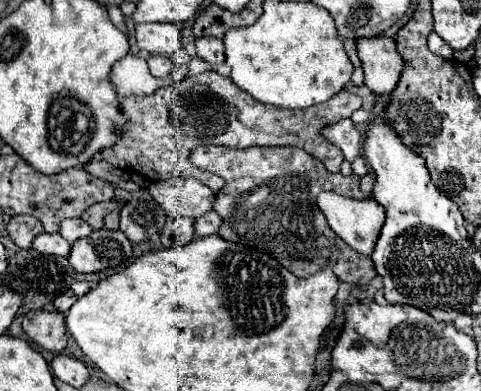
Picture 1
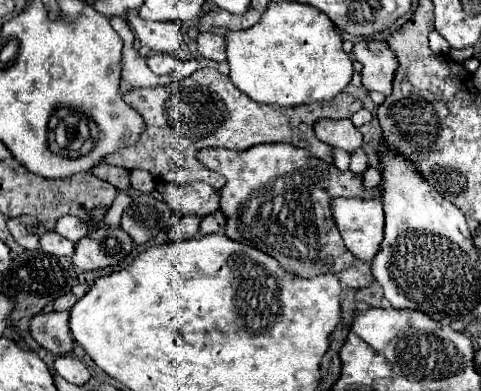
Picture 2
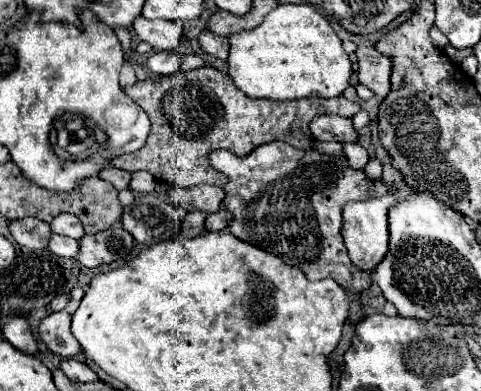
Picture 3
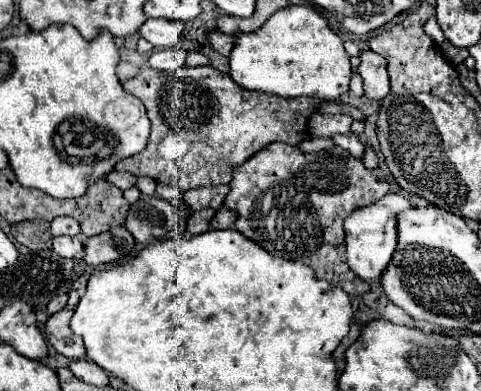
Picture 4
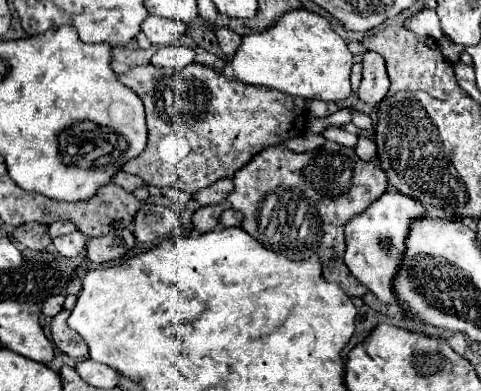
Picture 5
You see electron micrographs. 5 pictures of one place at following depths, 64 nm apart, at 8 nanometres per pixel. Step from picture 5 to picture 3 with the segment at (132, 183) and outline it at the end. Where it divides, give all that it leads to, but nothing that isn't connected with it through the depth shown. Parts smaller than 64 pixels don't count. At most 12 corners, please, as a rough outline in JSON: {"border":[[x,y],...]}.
{"border":[[104,168],[98,176],[116,190],[126,190],[130,172]]}

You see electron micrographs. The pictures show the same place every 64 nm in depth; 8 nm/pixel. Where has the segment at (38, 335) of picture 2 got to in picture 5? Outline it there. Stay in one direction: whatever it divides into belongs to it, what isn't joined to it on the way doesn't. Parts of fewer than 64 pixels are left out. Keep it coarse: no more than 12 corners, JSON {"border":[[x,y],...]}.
{"border":[[62,310],[50,324],[52,342],[70,358],[86,358],[88,346],[66,324]]}

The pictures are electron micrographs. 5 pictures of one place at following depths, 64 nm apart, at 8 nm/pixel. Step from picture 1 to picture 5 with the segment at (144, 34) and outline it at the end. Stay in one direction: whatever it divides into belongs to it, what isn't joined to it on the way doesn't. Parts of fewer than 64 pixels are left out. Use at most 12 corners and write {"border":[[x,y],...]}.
{"border":[[148,16],[142,32],[158,48],[174,44],[186,26]]}

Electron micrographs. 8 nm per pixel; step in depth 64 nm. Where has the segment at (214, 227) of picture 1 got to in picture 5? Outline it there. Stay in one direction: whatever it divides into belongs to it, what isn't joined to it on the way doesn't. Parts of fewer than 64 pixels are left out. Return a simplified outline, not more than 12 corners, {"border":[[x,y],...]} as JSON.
{"border":[[228,208],[220,216],[220,226],[240,226],[240,212]]}

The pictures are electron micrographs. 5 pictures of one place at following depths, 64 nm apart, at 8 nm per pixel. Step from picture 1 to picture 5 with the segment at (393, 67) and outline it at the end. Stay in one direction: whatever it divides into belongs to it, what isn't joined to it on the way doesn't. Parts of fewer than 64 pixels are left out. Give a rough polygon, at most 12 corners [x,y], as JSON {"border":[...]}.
{"border":[[376,52],[362,60],[362,102],[388,94],[386,62]]}

